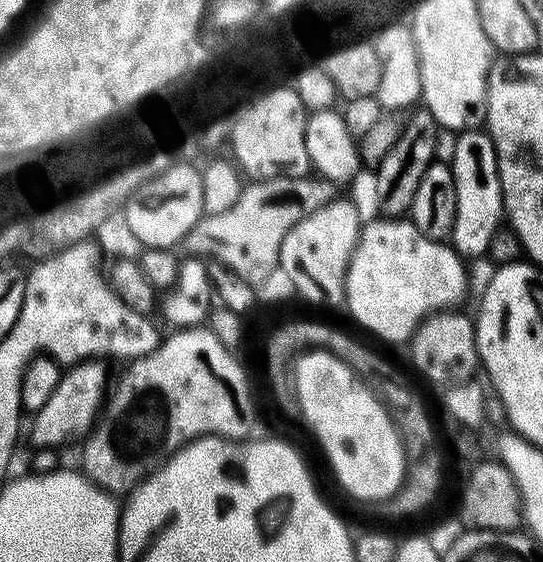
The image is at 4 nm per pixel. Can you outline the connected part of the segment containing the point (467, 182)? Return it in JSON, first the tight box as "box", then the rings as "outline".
{"box":[449,129,505,256],"outline":[[[483,129],[462,132],[454,144],[455,155],[449,166],[455,182],[455,224],[451,227],[449,239],[460,256],[486,256],[505,215],[497,153],[490,135]]]}

